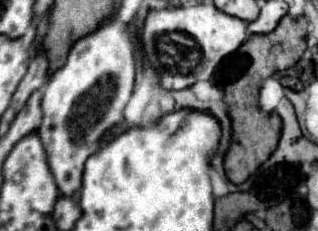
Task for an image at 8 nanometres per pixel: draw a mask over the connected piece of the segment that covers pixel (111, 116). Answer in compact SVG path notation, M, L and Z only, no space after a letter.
M109 18L97 28L97 32L83 36L71 46L67 62L55 70L49 82L41 88L43 122L39 126L39 136L61 194L75 194L81 186L85 160L95 154L101 136L121 124L123 108L133 92L133 82L135 48L129 30L117 18Z

